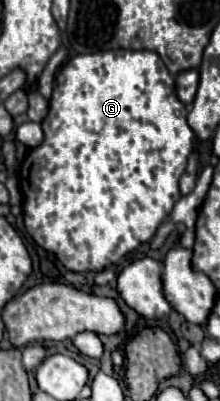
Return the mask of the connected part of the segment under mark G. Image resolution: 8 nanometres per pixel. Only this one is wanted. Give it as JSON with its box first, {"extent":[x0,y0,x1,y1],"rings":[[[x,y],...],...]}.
{"extent":[17,49,195,273],"rings":[[[113,49],[113,51],[95,53],[95,55],[71,57],[57,75],[53,97],[49,101],[49,113],[43,119],[41,127],[45,133],[45,141],[37,149],[29,149],[29,153],[25,155],[25,159],[21,163],[19,175],[17,175],[19,187],[23,191],[25,227],[27,227],[29,235],[37,241],[37,245],[55,253],[57,259],[67,269],[73,269],[77,273],[85,273],[85,271],[101,271],[103,267],[113,265],[123,255],[137,249],[139,245],[147,243],[155,235],[157,227],[167,219],[173,205],[181,197],[179,195],[179,177],[183,175],[183,171],[187,167],[187,159],[193,151],[193,137],[195,137],[195,133],[191,131],[191,127],[187,123],[187,109],[179,101],[179,97],[175,95],[175,81],[169,75],[167,67],[163,65],[161,57],[153,51],[127,51],[127,49]]]}

